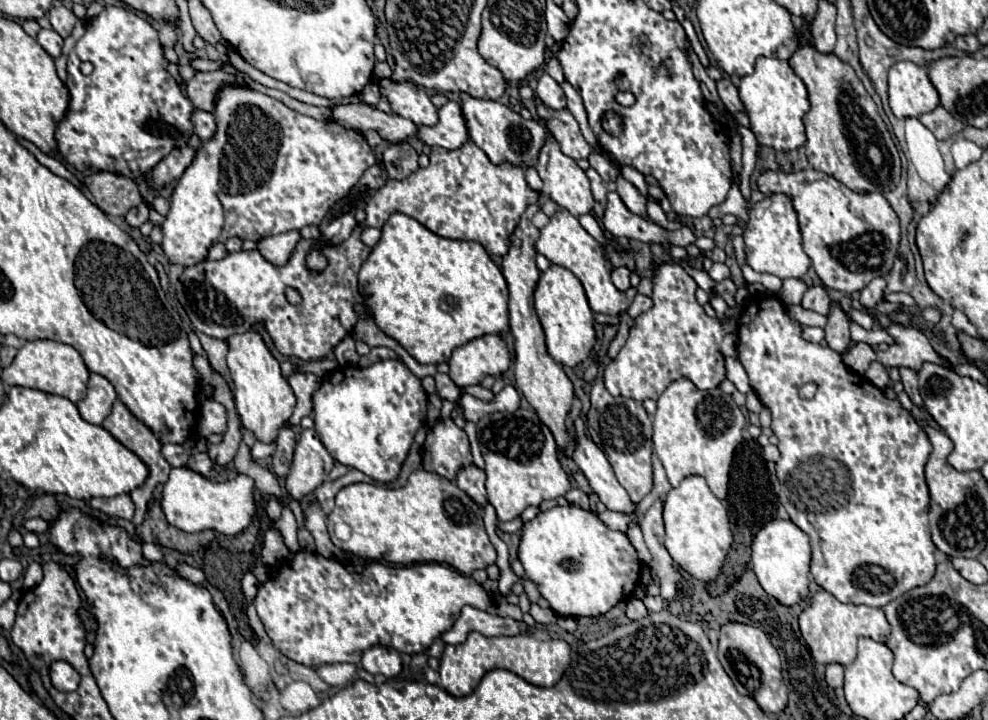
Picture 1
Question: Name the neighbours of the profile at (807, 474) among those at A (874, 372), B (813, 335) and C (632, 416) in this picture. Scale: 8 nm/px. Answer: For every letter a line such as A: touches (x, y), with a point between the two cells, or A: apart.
A: touches (872, 382)
B: touches (808, 340)
C: apart

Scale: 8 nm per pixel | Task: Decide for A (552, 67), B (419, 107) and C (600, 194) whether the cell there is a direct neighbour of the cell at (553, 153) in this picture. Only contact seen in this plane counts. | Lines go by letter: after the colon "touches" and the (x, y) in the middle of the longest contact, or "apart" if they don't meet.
A: apart
B: apart
C: touches (590, 190)

